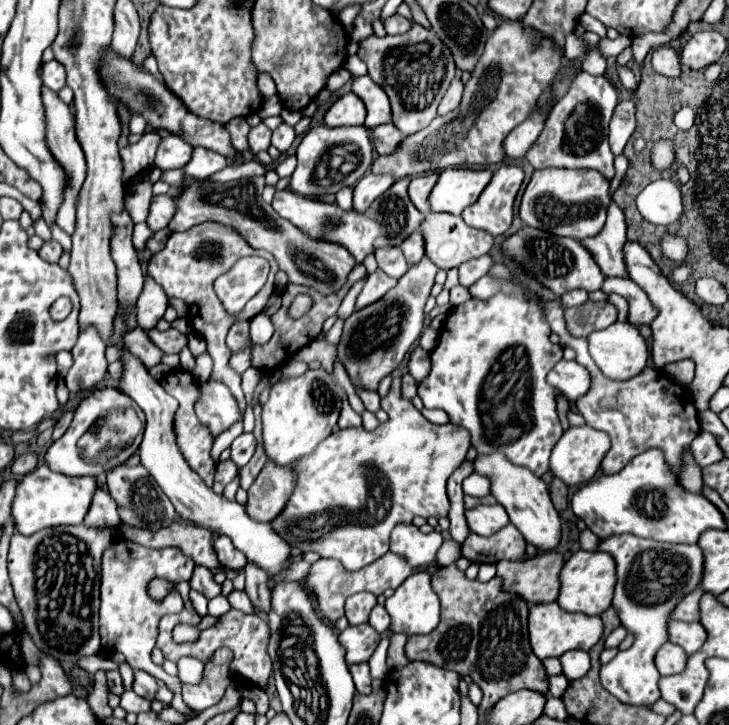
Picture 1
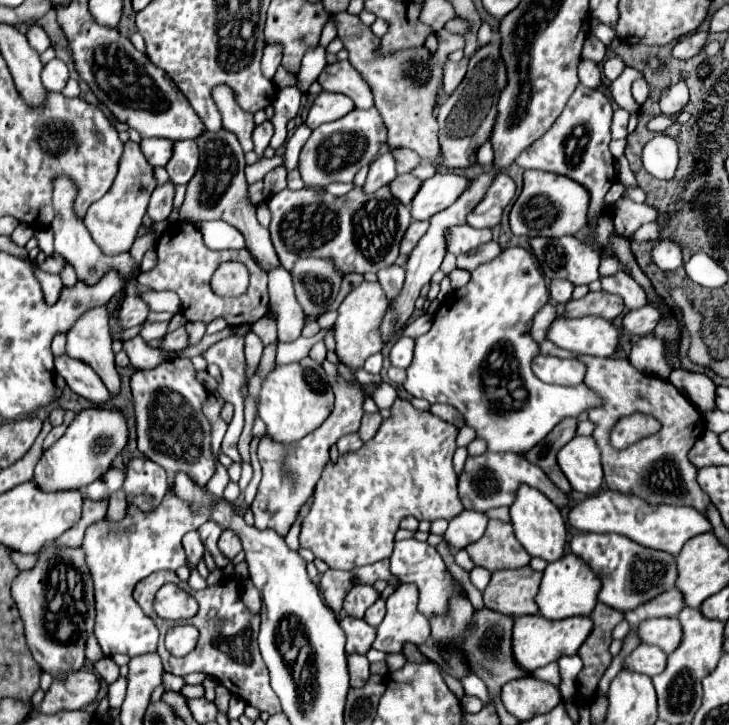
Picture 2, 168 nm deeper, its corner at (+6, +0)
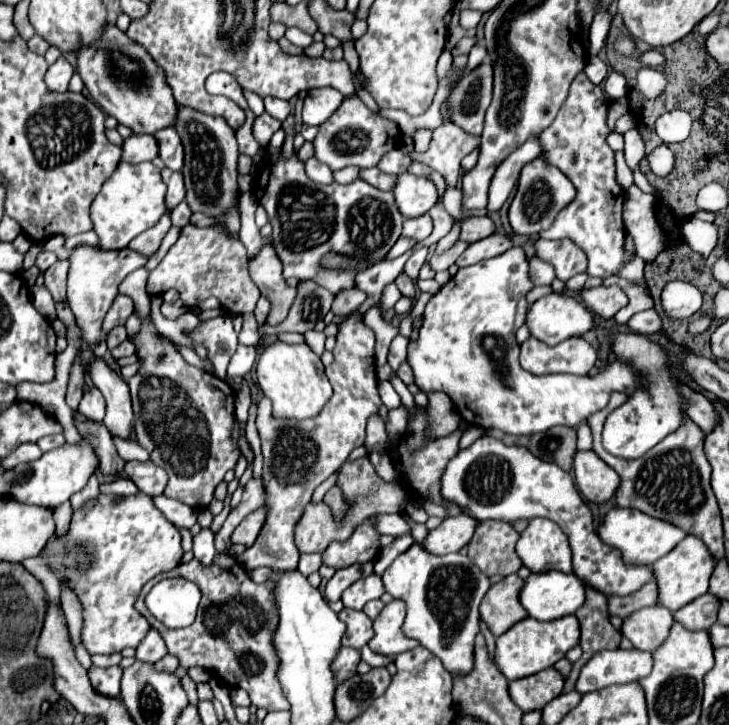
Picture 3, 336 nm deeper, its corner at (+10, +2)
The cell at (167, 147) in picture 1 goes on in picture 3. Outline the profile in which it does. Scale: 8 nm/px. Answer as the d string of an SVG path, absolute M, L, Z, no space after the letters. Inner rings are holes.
M132 134L122 142L122 162L130 164L140 164L140 162L150 162L158 156L156 140L150 134Z

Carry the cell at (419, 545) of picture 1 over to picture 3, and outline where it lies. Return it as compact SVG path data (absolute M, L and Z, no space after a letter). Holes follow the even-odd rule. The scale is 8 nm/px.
M414 544L386 568L382 580L386 592L406 604L404 634L440 658L452 676L470 674L474 670L474 638L480 632L478 606L490 588L490 578L464 554L432 556Z

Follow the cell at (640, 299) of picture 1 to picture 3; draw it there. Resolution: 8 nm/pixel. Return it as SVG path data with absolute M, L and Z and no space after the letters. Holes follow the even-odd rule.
M652 308L652 310L646 310L646 312L638 312L634 314L634 318L628 322L628 328L638 332L638 334L658 334L662 330L662 320L658 316L658 312Z

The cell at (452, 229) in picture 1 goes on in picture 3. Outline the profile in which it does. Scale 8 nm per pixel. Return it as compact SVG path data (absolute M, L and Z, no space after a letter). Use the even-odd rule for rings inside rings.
M482 216L482 218L468 218L462 222L462 232L460 232L460 238L466 240L466 242L478 242L490 234L496 232L496 224L492 218L488 216Z

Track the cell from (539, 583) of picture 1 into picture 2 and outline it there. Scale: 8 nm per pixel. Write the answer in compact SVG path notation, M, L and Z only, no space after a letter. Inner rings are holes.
M530 566L514 570L496 570L484 592L484 604L492 610L510 616L536 614L536 594L540 586L542 572L532 570Z

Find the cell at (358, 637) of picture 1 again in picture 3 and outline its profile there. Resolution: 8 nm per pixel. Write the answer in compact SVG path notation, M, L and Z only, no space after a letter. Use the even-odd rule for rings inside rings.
M344 608L338 618L346 624L346 632L342 636L342 646L350 648L362 648L372 638L372 620L364 612L356 612L350 608Z

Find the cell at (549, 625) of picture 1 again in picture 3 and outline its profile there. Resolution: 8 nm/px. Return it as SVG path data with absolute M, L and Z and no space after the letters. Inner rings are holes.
M564 616L552 622L540 622L534 618L524 618L522 622L514 624L506 634L496 638L494 662L498 670L506 676L508 682L532 676L540 670L554 666L560 658L566 656L570 648L574 648L580 640L580 626L576 616Z

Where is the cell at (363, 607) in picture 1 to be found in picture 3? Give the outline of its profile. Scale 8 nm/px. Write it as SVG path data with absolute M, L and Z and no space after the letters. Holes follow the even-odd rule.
M370 574L370 576L354 582L350 588L346 588L344 594L342 594L342 602L344 602L346 608L362 610L368 600L380 598L382 594L384 594L382 578L378 574Z

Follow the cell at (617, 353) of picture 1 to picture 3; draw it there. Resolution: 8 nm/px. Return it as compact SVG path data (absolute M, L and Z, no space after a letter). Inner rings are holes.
M550 292L530 304L526 326L546 344L558 344L570 336L582 336L592 328L590 310L566 292Z

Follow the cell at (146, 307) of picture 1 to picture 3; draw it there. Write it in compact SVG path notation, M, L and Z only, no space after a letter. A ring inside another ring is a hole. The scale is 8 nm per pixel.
M118 294L118 296L114 298L114 304L110 306L106 318L104 318L104 330L110 332L114 326L126 324L126 320L128 320L128 316L130 316L132 312L134 312L134 302L132 302L132 298Z

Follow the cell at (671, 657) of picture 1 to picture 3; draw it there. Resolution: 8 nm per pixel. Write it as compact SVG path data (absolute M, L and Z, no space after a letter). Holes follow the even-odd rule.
M600 650L580 670L576 690L586 694L612 684L628 684L650 674L650 652L642 650Z

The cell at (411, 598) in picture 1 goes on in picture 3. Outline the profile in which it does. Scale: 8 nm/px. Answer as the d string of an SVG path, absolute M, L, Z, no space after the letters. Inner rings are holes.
M398 600L384 606L380 616L374 620L374 636L368 642L368 646L374 652L396 656L418 646L418 642L410 642L410 638L402 634L404 614L406 614L406 606L402 606Z

